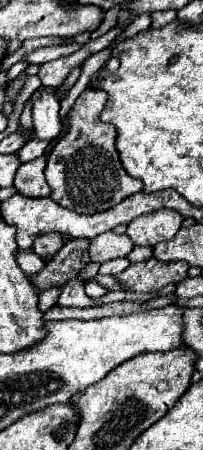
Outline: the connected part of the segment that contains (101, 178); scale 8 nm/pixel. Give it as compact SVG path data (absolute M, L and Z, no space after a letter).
M85 89L73 109L69 111L71 127L67 135L53 147L45 177L51 187L51 197L61 205L77 213L99 213L115 207L125 197L139 193L143 189L143 183L139 179L133 179L119 159L119 151L115 147L117 141L117 129L109 123L99 121L99 113L105 109L107 93L101 89Z

